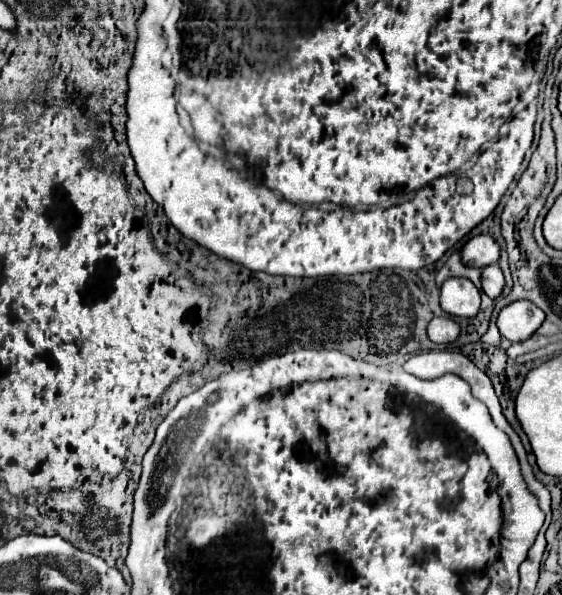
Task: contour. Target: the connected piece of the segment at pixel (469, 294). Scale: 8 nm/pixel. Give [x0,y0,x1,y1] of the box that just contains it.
[441,278,481,318]

